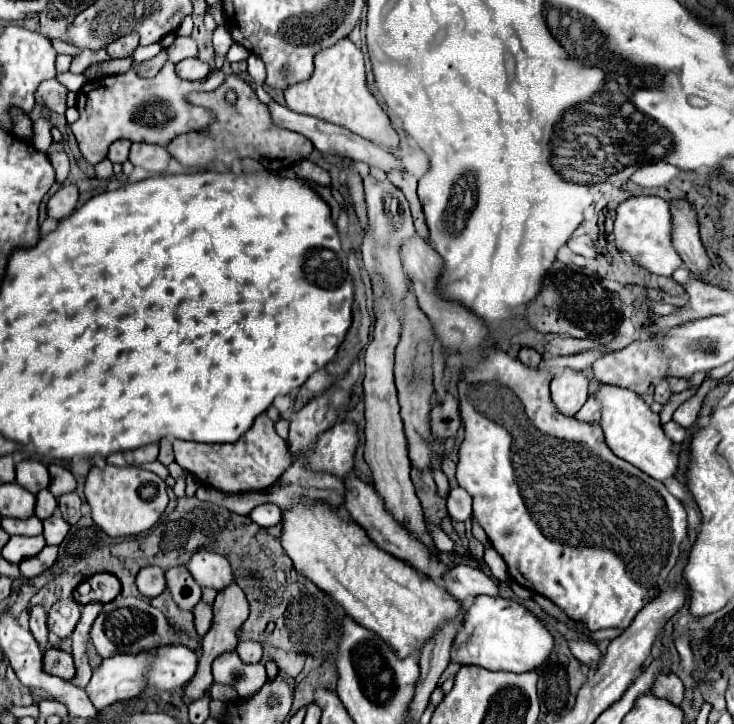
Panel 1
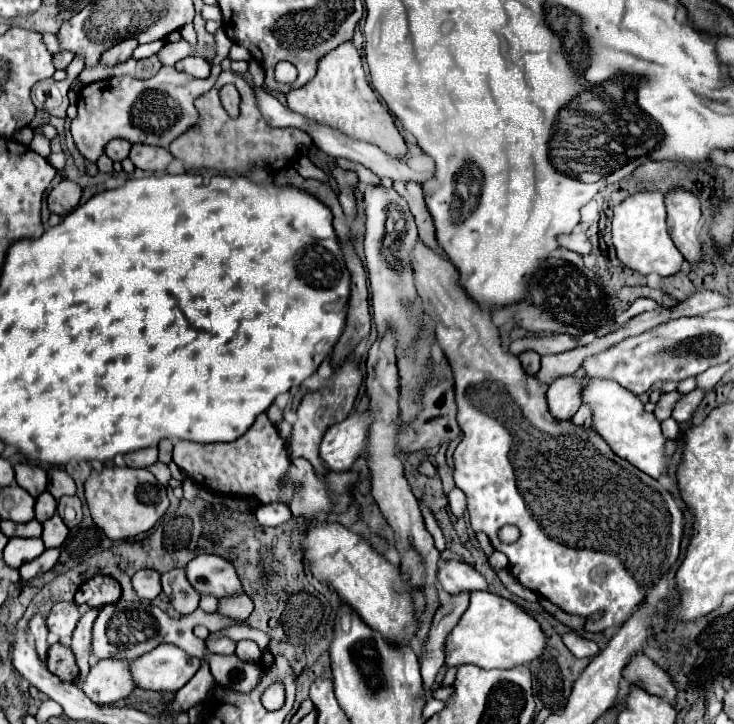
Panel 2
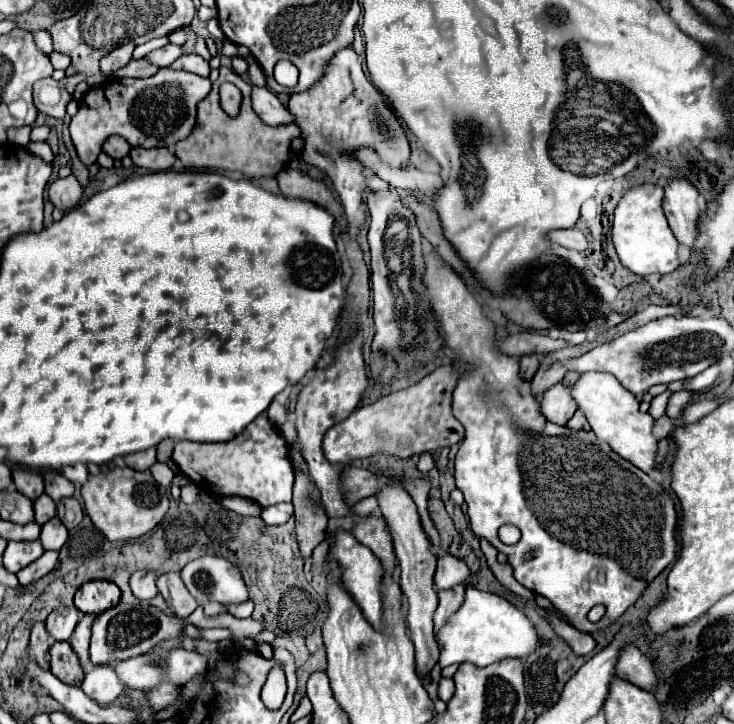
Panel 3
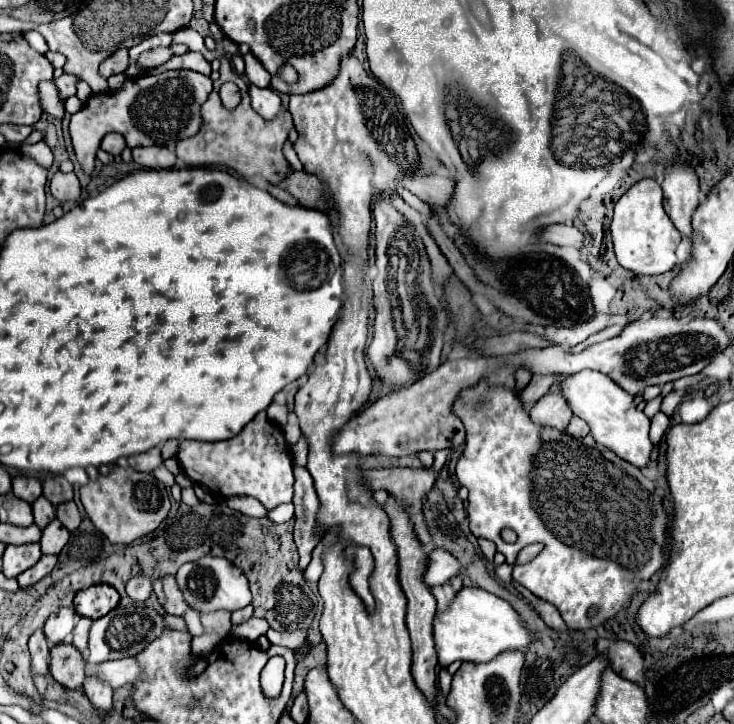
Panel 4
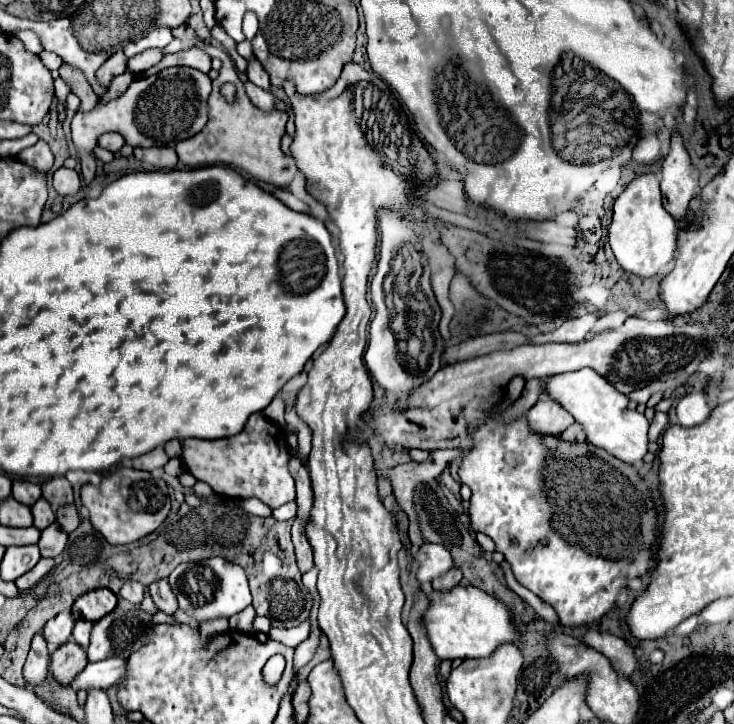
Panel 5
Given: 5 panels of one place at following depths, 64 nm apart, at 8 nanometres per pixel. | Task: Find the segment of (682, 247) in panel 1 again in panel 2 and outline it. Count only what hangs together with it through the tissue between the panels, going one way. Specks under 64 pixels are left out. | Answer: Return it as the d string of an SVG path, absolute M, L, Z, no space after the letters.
M672 188L666 194L666 210L668 210L668 232L690 264L700 260L702 246L698 242L700 228L700 202L696 194L684 188Z

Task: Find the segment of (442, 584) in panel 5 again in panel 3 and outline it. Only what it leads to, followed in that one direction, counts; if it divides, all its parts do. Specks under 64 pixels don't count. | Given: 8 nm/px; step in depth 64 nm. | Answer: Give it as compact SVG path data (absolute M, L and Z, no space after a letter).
M454 586L454 590L438 590L440 604L434 614L434 632L438 632L446 620L462 606L464 600L464 586Z

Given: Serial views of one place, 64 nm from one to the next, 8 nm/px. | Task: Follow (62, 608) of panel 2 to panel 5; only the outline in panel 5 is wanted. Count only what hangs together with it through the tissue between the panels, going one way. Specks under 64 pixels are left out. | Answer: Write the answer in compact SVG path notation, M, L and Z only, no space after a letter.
M60 612L56 618L48 620L44 626L44 638L48 642L48 648L56 650L58 646L66 644L70 640L72 628L74 628L74 618L70 612Z

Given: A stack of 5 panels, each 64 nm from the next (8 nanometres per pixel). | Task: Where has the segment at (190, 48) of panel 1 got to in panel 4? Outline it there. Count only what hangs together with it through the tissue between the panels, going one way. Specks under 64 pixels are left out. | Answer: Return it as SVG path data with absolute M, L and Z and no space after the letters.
M154 48L154 50L142 52L136 62L138 62L140 68L150 70L150 68L156 68L156 66L164 64L168 58L172 58L172 50L170 48Z

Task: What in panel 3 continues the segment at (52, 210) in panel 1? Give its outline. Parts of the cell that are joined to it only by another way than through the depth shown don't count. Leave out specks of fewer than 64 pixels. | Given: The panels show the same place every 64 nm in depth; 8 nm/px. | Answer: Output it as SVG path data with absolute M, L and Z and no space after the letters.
M66 176L66 178L56 178L52 184L50 184L50 190L48 190L48 196L52 200L52 204L56 208L60 208L62 212L66 212L68 208L76 206L78 200L82 198L82 186L78 184L76 176Z

